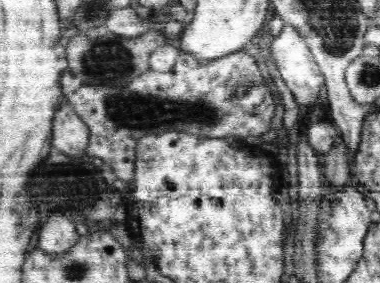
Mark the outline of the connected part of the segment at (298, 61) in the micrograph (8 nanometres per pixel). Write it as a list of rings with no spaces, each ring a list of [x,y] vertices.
[[[291,25],[283,27],[272,39],[271,56],[298,105],[318,103],[324,75],[311,56],[309,42],[297,29]]]

